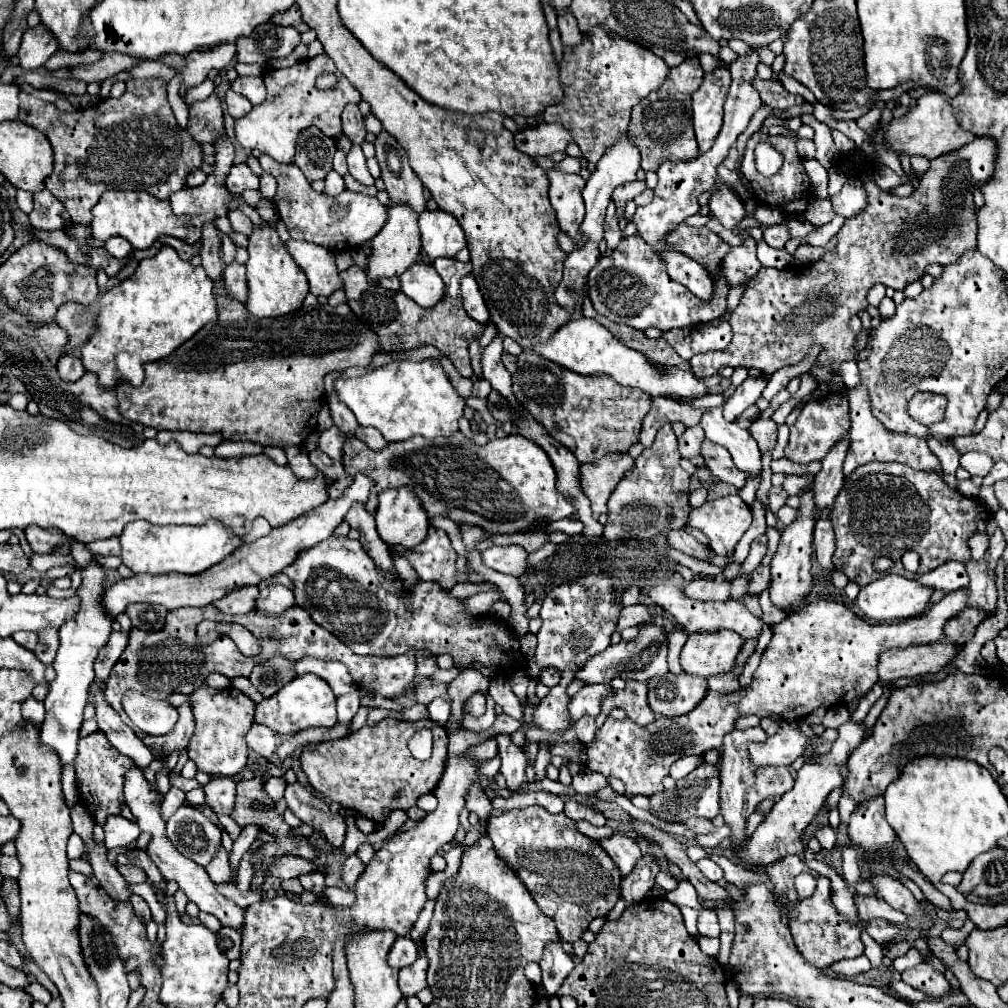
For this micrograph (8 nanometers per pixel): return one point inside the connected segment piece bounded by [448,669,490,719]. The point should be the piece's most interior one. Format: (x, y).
(469, 681)

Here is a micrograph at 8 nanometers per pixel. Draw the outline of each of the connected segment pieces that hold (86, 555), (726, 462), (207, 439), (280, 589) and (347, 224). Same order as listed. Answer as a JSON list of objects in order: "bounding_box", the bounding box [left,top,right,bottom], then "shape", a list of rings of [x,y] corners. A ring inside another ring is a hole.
[{"bounding_box":[70,541,92,565],"shape":[[[72,541],[72,547],[70,547],[70,553],[72,553],[72,557],[74,557],[74,561],[78,563],[78,565],[88,565],[88,561],[92,559],[92,553],[86,549],[86,545],[84,543],[80,543],[80,541]]]},{"bounding_box":[702,439,746,489],"shape":[[[706,439],[702,445],[702,457],[704,457],[706,465],[710,465],[710,471],[718,481],[732,483],[736,489],[742,489],[746,485],[746,475],[742,471],[734,469],[732,457],[723,446]]]},{"bounding_box":[156,431,222,453],"shape":[[[158,431],[156,441],[158,441],[158,443],[162,443],[162,445],[164,445],[164,443],[176,441],[187,453],[198,453],[198,451],[200,451],[200,447],[204,447],[204,445],[216,447],[216,445],[222,441],[222,433],[198,435],[198,433],[190,433],[188,431]]]},{"bounding_box":[256,583,294,615],"shape":[[[270,583],[264,591],[260,591],[256,605],[258,605],[258,611],[280,615],[294,605],[294,595],[288,587],[280,583]]]},{"bounding_box":[258,155,388,251],"shape":[[[260,155],[258,161],[262,169],[278,181],[274,203],[292,239],[304,239],[330,251],[346,251],[376,237],[388,219],[386,207],[376,197],[352,191],[342,191],[338,197],[328,197],[324,193],[312,191],[310,181],[306,181],[296,165],[278,165],[278,161],[268,155]]]}]

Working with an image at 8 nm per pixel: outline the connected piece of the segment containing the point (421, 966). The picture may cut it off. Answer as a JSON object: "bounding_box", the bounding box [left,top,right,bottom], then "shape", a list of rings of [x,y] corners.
{"bounding_box":[398,955,428,997],"shape":[[[420,955],[414,961],[414,965],[400,969],[398,987],[400,987],[402,995],[410,997],[410,995],[416,995],[418,991],[428,987],[428,983],[426,983],[426,969],[428,969],[428,961],[426,961],[424,955]]]}

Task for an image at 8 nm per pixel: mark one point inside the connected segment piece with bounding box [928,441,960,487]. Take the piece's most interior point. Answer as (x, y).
(948, 454)

